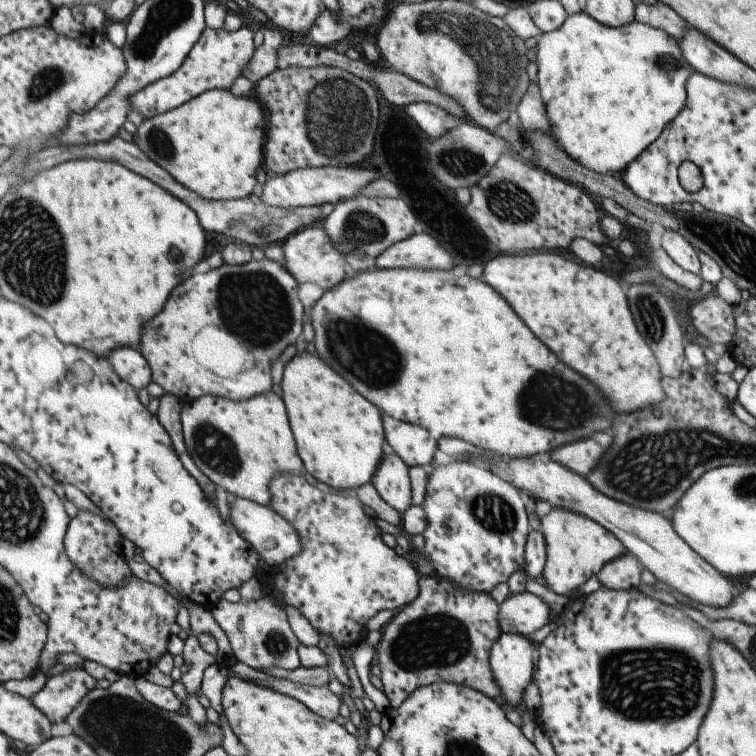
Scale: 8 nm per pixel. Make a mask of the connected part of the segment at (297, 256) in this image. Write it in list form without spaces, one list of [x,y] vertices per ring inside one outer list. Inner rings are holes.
[[[318,222],[286,237],[280,246],[285,256],[283,266],[294,276],[298,284],[311,282],[311,284],[318,284],[323,290],[328,290],[348,278],[343,269],[344,254],[337,250],[334,242],[325,234]]]

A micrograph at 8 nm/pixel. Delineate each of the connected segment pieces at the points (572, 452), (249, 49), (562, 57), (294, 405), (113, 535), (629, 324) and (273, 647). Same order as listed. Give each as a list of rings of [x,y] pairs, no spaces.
[[[601,432],[601,434],[595,434],[587,440],[583,440],[583,442],[561,446],[561,448],[557,448],[557,452],[551,452],[549,456],[551,456],[551,460],[569,468],[571,472],[585,477],[599,462],[601,452],[607,446],[611,446],[611,436]]]
[[[243,25],[234,31],[205,27],[197,42],[191,45],[188,56],[184,58],[181,66],[168,77],[157,79],[128,96],[129,110],[131,108],[143,119],[148,119],[177,108],[202,92],[211,89],[229,89],[253,56],[256,48],[252,38],[253,32]]]
[[[581,10],[580,13],[568,16],[557,30],[539,36],[533,52],[535,62],[531,66],[531,76],[538,86],[542,101],[546,107],[548,121],[550,122],[549,136],[551,136],[551,140],[556,140],[560,154],[569,155],[579,164],[592,171],[611,174],[612,172],[624,170],[640,152],[643,152],[660,135],[660,132],[672,122],[677,113],[685,106],[685,83],[693,72],[693,68],[684,59],[679,44],[661,29],[650,27],[635,20],[617,28],[608,27],[602,25],[599,21],[593,20]]]
[[[305,350],[284,364],[280,387],[281,400],[304,469],[319,485],[327,484],[334,492],[345,493],[369,483],[383,455],[381,446],[385,442],[377,408],[357,394],[325,361]]]
[[[77,511],[67,525],[62,545],[65,556],[82,576],[108,589],[121,588],[132,576],[127,562],[121,554],[121,536],[105,516],[97,516],[89,511]]]
[[[543,252],[495,256],[483,266],[479,280],[501,294],[561,362],[597,384],[613,410],[650,406],[658,412],[656,404],[664,397],[660,370],[633,322],[622,285],[614,278],[563,254]]]
[[[263,596],[254,601],[228,604],[220,598],[210,610],[211,616],[226,634],[233,658],[251,668],[269,673],[292,671],[300,666],[296,651],[298,640],[289,628],[285,608],[271,597]]]

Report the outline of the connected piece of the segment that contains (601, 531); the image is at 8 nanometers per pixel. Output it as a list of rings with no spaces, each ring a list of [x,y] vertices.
[[[551,507],[548,514],[543,516],[540,531],[546,544],[546,559],[539,581],[555,594],[565,595],[578,588],[605,564],[627,553],[621,541],[600,524],[561,507]]]

